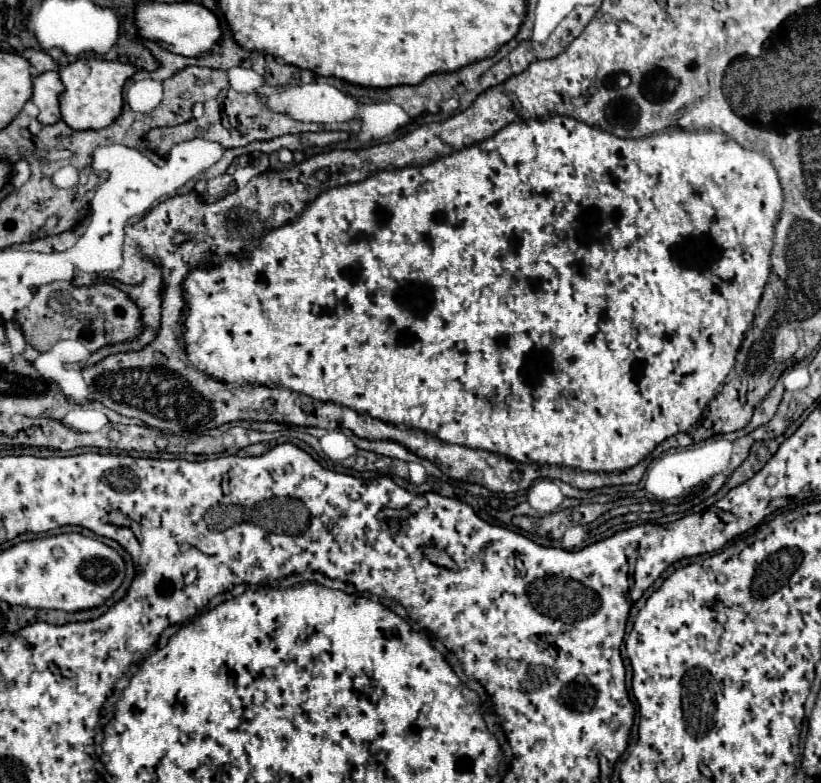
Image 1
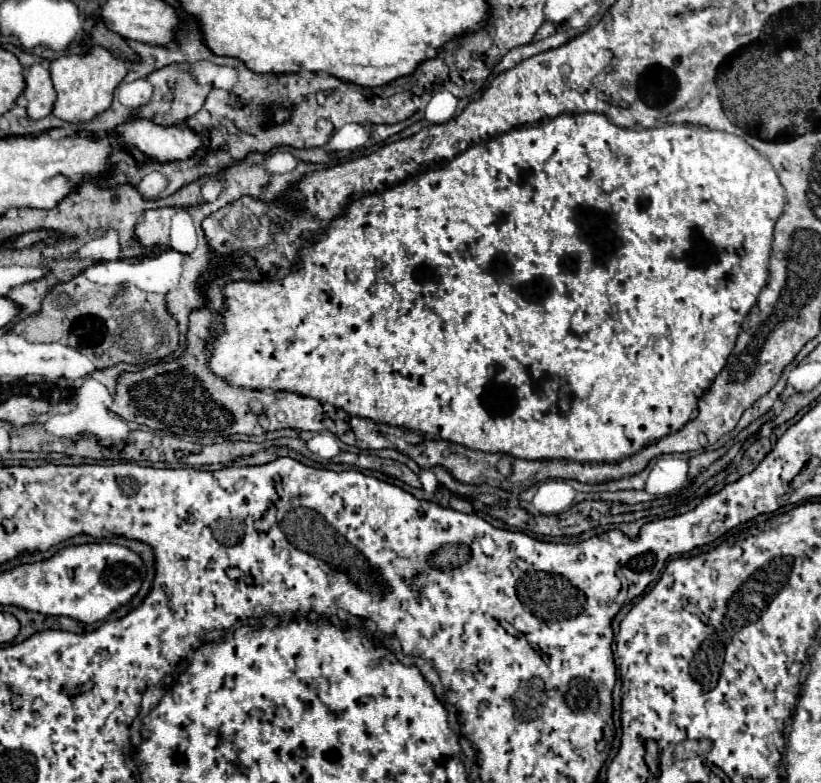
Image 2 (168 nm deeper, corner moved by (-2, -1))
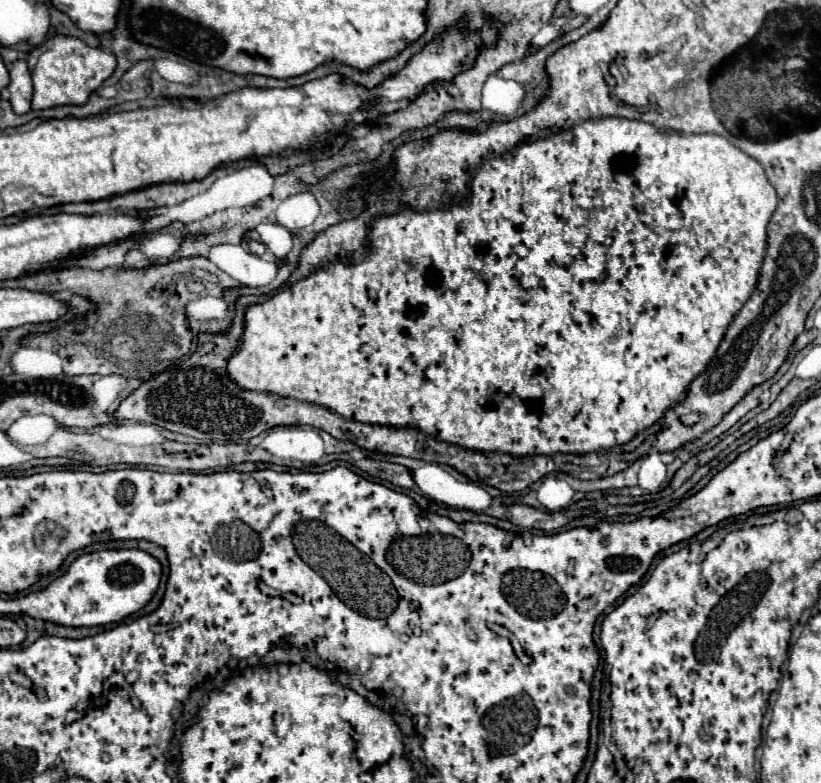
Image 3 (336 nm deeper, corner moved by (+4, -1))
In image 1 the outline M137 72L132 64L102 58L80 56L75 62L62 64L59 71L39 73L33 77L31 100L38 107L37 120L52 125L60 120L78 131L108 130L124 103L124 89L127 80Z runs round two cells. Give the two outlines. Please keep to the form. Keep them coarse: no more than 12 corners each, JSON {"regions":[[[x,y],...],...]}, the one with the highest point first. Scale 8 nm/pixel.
{"regions":[[[80,56],[59,67],[61,120],[108,130],[132,64]],[[59,71],[33,77],[31,100],[37,120],[52,125],[61,120]]]}

